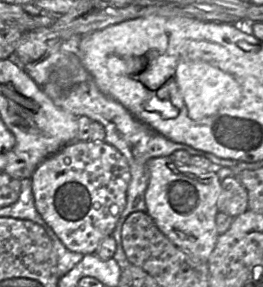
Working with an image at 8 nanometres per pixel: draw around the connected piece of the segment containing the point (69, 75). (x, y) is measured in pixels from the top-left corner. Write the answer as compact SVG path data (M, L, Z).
M61 44L59 49L51 50L40 60L25 65L24 71L58 108L75 117L86 116L90 120L102 124L105 129L104 141L114 146L127 161L131 179L127 188L126 206L112 234L116 242L113 258L120 265L122 271L122 267L128 265L121 238L123 224L131 213L147 211L145 201L145 192L149 183L147 162L152 158L170 156L180 149L185 150L191 156L202 156L204 151L166 139L149 126L135 119L119 102L99 90L91 74L82 65L78 55L72 50L65 49L64 44Z

